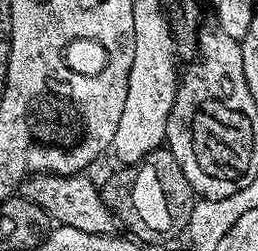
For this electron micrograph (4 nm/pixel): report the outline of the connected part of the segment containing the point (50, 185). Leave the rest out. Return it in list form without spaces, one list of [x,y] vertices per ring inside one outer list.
[[[37,172],[24,179],[19,187],[20,197],[31,200],[31,204],[39,204],[43,212],[47,212],[50,220],[57,226],[67,228],[79,228],[83,232],[92,234],[116,235],[119,230],[117,217],[107,208],[107,204],[101,199],[101,191],[98,183],[85,178],[84,173],[79,174],[50,174]]]

